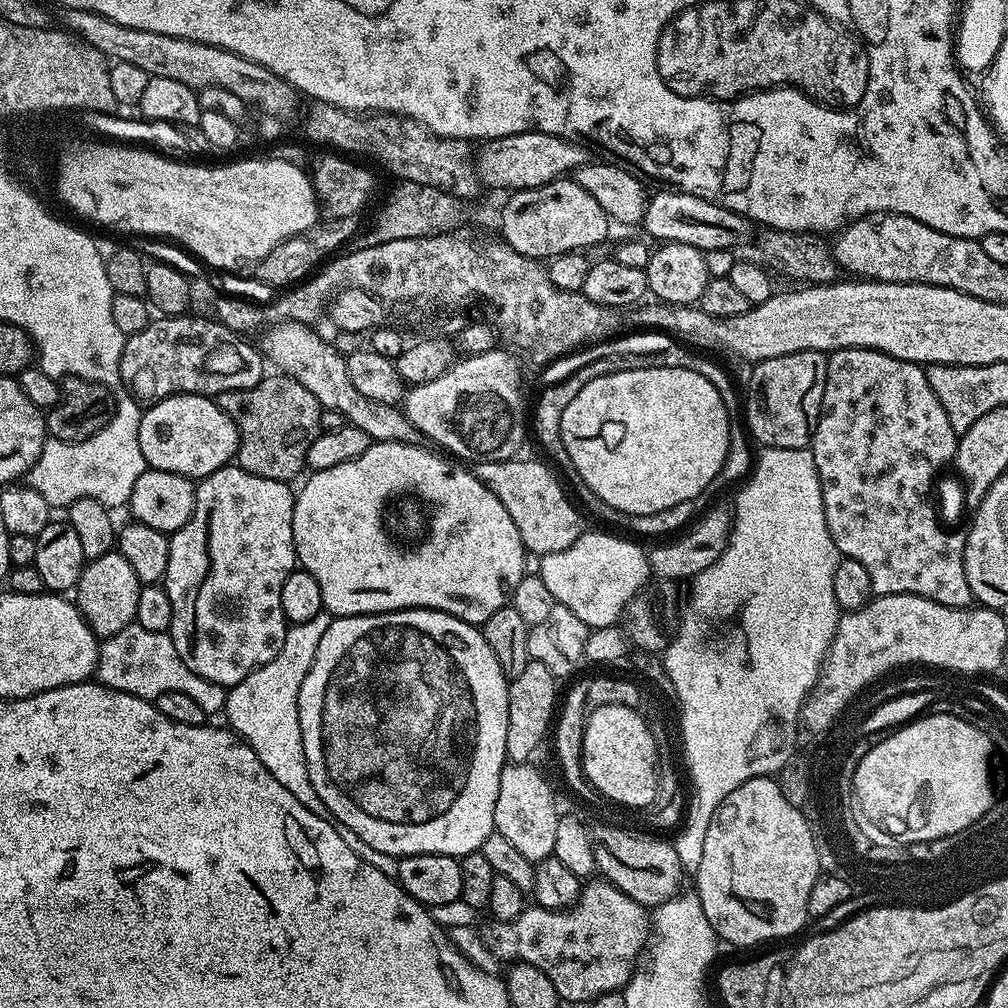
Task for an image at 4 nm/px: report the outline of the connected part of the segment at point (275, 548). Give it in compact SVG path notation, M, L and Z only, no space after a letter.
M225 466L214 470L214 474L203 477L195 485L196 501L192 507L190 518L186 526L171 533L168 545L170 546L170 562L166 566L166 574L162 581L162 587L170 594L170 607L174 610L174 618L170 635L174 642L174 650L202 678L206 678L215 684L233 686L242 682L256 668L270 662L282 650L283 640L286 638L289 622L282 614L282 586L291 572L297 571L298 561L296 547L294 546L294 534L292 533L292 519L294 518L294 506L296 497L293 489L283 480L271 480L270 478L258 478L258 474L250 474L239 466Z

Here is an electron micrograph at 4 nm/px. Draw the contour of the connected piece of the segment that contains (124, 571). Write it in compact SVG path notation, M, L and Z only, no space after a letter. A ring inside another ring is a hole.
M113 550L102 554L102 558L85 563L74 589L74 603L97 637L107 638L134 623L141 587L138 574L134 574L130 562L126 562L118 550Z

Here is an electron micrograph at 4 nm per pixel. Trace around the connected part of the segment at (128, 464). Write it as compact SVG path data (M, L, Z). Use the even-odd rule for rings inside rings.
M124 394L121 400L115 401L114 414L108 419L108 424L102 426L102 430L98 430L98 434L73 444L51 438L45 439L42 454L38 454L38 462L34 462L34 466L28 471L28 487L38 490L38 494L46 498L53 510L67 509L68 505L73 504L78 498L94 498L94 502L102 502L109 510L123 509L134 490L134 482L138 482L138 478L142 478L142 474L148 468L146 458L142 458L142 446L138 446L141 411L141 405L131 395Z

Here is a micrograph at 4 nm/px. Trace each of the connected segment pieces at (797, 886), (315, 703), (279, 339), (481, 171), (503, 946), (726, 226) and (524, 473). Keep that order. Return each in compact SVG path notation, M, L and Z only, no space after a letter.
M771 775L756 776L742 782L742 786L738 786L738 790L731 792L718 806L712 816L710 830L706 830L706 842L702 842L702 862L698 862L694 870L694 891L702 902L702 910L710 926L723 943L725 940L740 948L752 948L767 940L792 936L803 930L804 923L809 923L810 886L814 886L822 871L814 840L808 838L806 819L800 809L787 800Z
M398 608L394 612L374 612L370 616L335 617L326 634L322 635L297 700L306 769L314 790L330 810L331 819L341 829L355 835L363 847L397 858L414 854L446 854L459 858L480 851L482 842L486 842L494 831L494 806L498 802L502 770L508 760L509 683L509 677L504 675L502 666L498 666L498 658L494 658L494 650L490 650L483 631L456 616L434 608Z
M298 322L274 324L259 337L261 340L258 340L258 347L269 365L277 364L280 367L277 369L283 375L302 382L302 386L306 386L306 390L318 398L321 408L338 410L338 414L342 414L342 418L346 418L349 424L358 426L358 430L366 430L374 442L385 440L420 444L420 431L397 405L379 404L363 396L359 390L354 390L354 382L350 382L350 373L346 371L345 353L336 352L335 346L327 344L316 330L315 327Z
M519 132L513 136L502 136L498 140L483 141L475 153L474 165L481 185L488 187L489 184L492 188L508 188L507 190L537 188L593 163L591 150L593 151L587 143L573 142L563 136L545 132Z
M592 878L581 887L580 896L571 908L528 906L518 918L488 922L482 928L482 935L484 944L495 954L497 961L538 966L538 970L554 982L554 990L558 990L561 1001L580 1004L607 992L619 992L628 983L650 940L650 912L643 904L634 902L634 898L622 894L622 890L615 888L609 880Z
M668 191L672 192L656 192L653 196L651 193L647 197L642 221L645 237L653 236L656 242L665 244L686 242L686 246L694 246L703 253L723 248L739 249L740 240L747 238L748 228L750 228L749 221L734 210L723 208L706 198L698 198L689 192Z
M520 459L481 460L474 471L476 477L496 495L498 502L506 506L506 514L514 518L514 526L518 526L518 534L529 553L545 556L566 550L566 546L578 542L586 530L586 524L580 521L581 509L570 499L565 485L551 467L548 469L536 460Z

